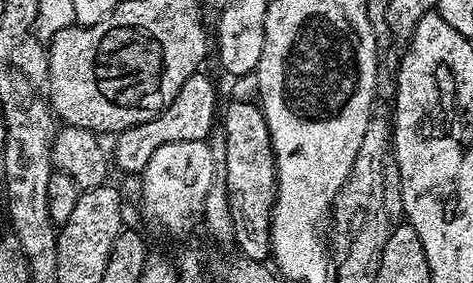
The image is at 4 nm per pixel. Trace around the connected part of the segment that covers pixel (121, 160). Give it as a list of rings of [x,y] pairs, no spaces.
[[[198,73],[187,77],[187,81],[183,83],[183,89],[175,97],[175,101],[171,101],[171,105],[167,105],[165,111],[160,111],[154,119],[146,123],[140,123],[134,127],[129,127],[126,131],[120,132],[116,136],[117,139],[113,143],[113,151],[111,147],[111,159],[115,164],[117,162],[119,171],[123,173],[141,173],[144,172],[147,161],[151,161],[157,149],[163,145],[171,145],[171,141],[199,141],[200,139],[208,140],[214,134],[213,118],[219,115],[219,107],[217,111],[217,87],[211,80],[205,76],[205,73]]]

